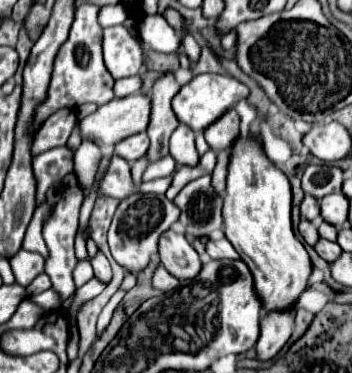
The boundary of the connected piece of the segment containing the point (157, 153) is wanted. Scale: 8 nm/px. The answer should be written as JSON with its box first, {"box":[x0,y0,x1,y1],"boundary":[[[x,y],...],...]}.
{"box":[148,71,180,163],"boundary":[[[172,71],[162,73],[152,87],[152,115],[148,125],[148,137],[150,137],[150,149],[148,159],[154,163],[160,157],[168,153],[168,139],[176,125],[176,115],[172,113],[172,97],[180,91],[180,85],[176,83],[176,77]]]}

